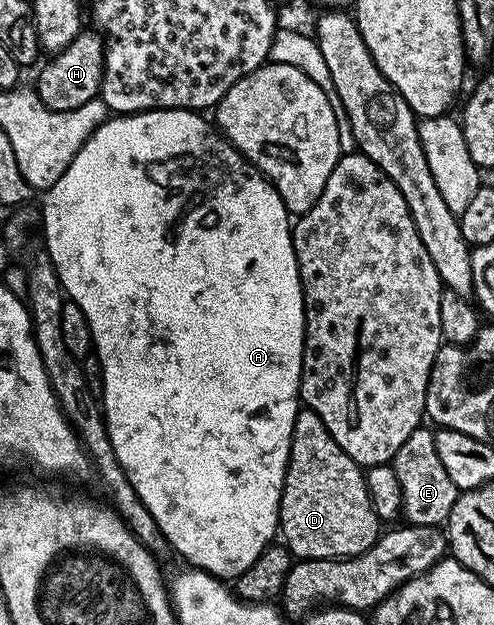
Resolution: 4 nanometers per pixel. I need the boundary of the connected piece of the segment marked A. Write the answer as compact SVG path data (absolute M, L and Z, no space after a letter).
M163 107L156 111L138 111L134 115L115 114L113 117L107 118L105 123L99 125L91 133L90 139L84 141L80 153L76 153L76 157L72 157L72 161L68 165L68 169L64 169L60 181L56 181L56 185L52 185L41 196L42 235L46 238L44 250L56 269L63 292L68 296L69 302L80 305L80 309L90 326L90 332L94 338L93 350L102 366L102 390L100 392L102 414L106 417L106 428L108 429L108 437L112 441L112 449L116 449L116 457L120 460L120 465L124 469L128 481L132 481L132 489L136 489L136 493L140 497L140 501L144 501L148 513L152 513L152 517L156 517L156 525L160 525L160 529L171 548L175 552L179 551L190 562L187 564L191 568L207 571L209 575L215 575L223 581L233 581L253 565L253 562L264 553L266 547L275 542L280 531L278 506L282 500L282 486L286 476L286 466L290 460L292 429L300 410L302 346L306 336L306 310L302 300L302 282L300 281L298 262L294 252L291 212L287 211L280 193L276 193L273 185L224 138L222 132L211 120L209 123L205 119L206 117L205 114L196 111L182 111L179 107L176 109Z

